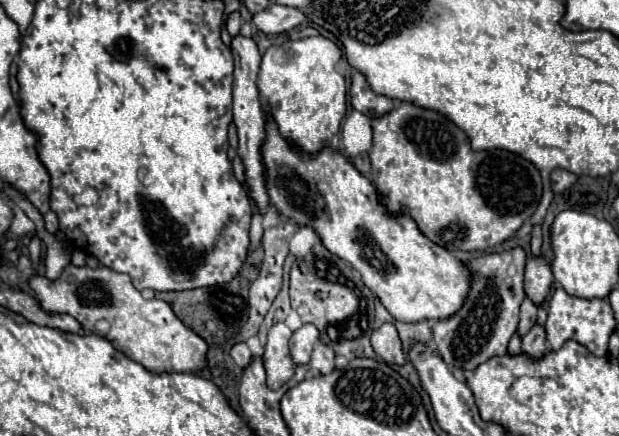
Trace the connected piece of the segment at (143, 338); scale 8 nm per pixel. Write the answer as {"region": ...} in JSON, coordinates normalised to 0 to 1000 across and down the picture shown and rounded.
{"region":[[[110,608],[100,631],[90,644],[81,644],[78,635],[68,631],[55,631],[45,640],[45,658],[55,667],[58,690],[65,695],[65,704],[71,713],[81,718],[110,718],[120,732],[126,732],[132,741],[136,755],[152,759],[155,755],[155,736],[168,732],[178,741],[174,764],[168,768],[191,805],[197,805],[204,819],[223,828],[226,837],[239,842],[239,851],[288,851],[288,856],[304,856],[304,851],[320,851],[330,842],[333,828],[333,805],[336,791],[330,787],[330,778],[323,778],[310,755],[304,755],[275,709],[271,695],[246,686],[246,690],[233,690],[233,681],[226,677],[226,667],[216,663],[213,644],[207,631],[187,626],[174,612],[123,612],[123,608]]]}

